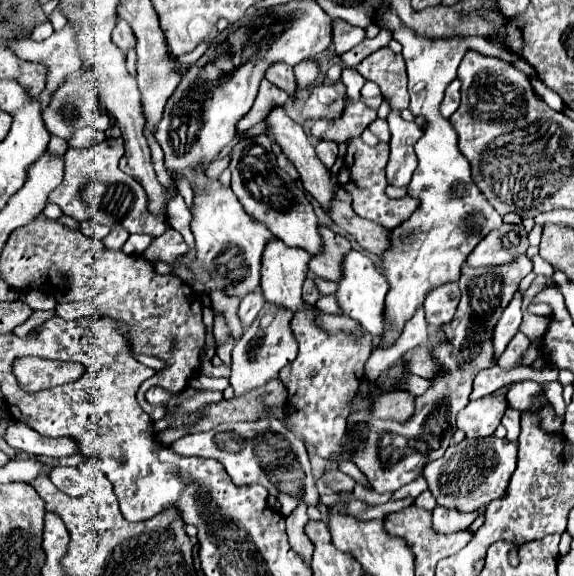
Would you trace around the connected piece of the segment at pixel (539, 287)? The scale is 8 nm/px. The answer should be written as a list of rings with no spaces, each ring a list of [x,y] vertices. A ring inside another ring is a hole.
[[[537,276],[531,283],[528,290],[523,295],[522,301],[522,313],[525,315],[529,313],[526,309],[531,304],[532,298],[541,292],[544,288],[555,287],[555,282],[553,278],[546,278],[545,276]]]

